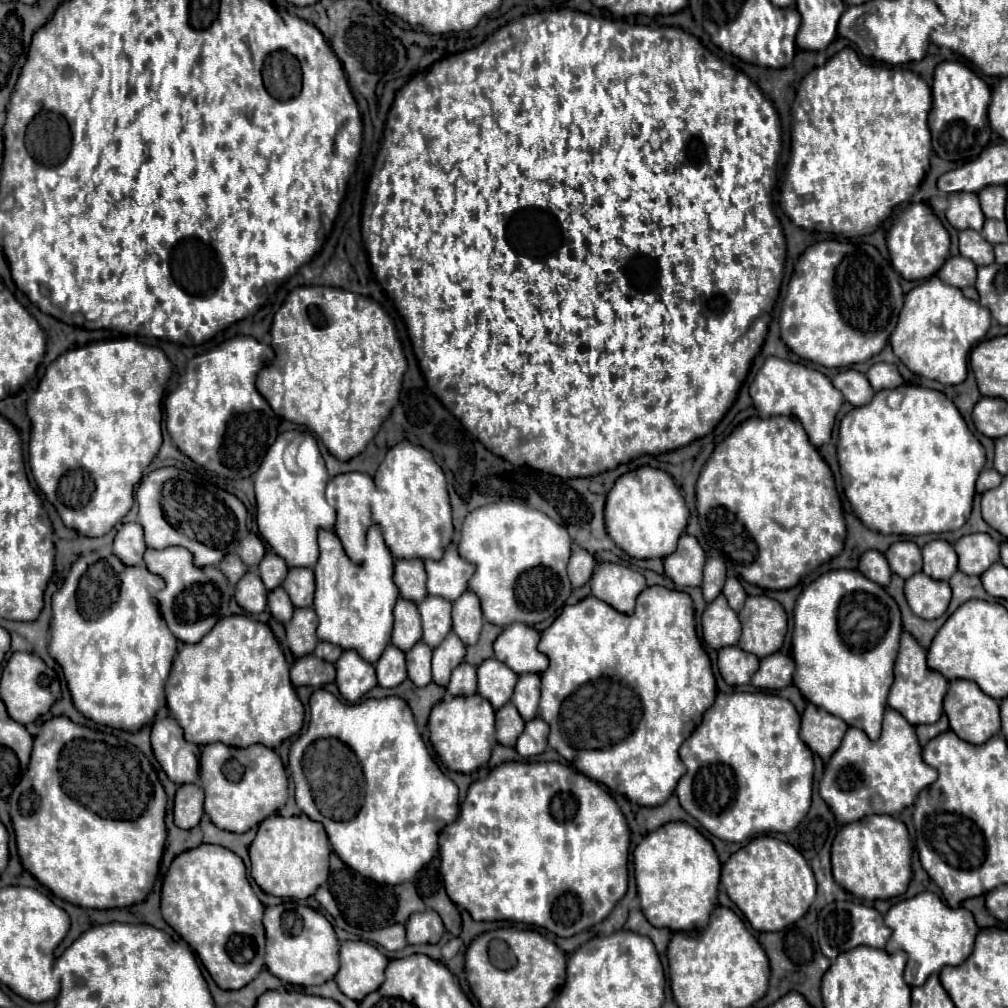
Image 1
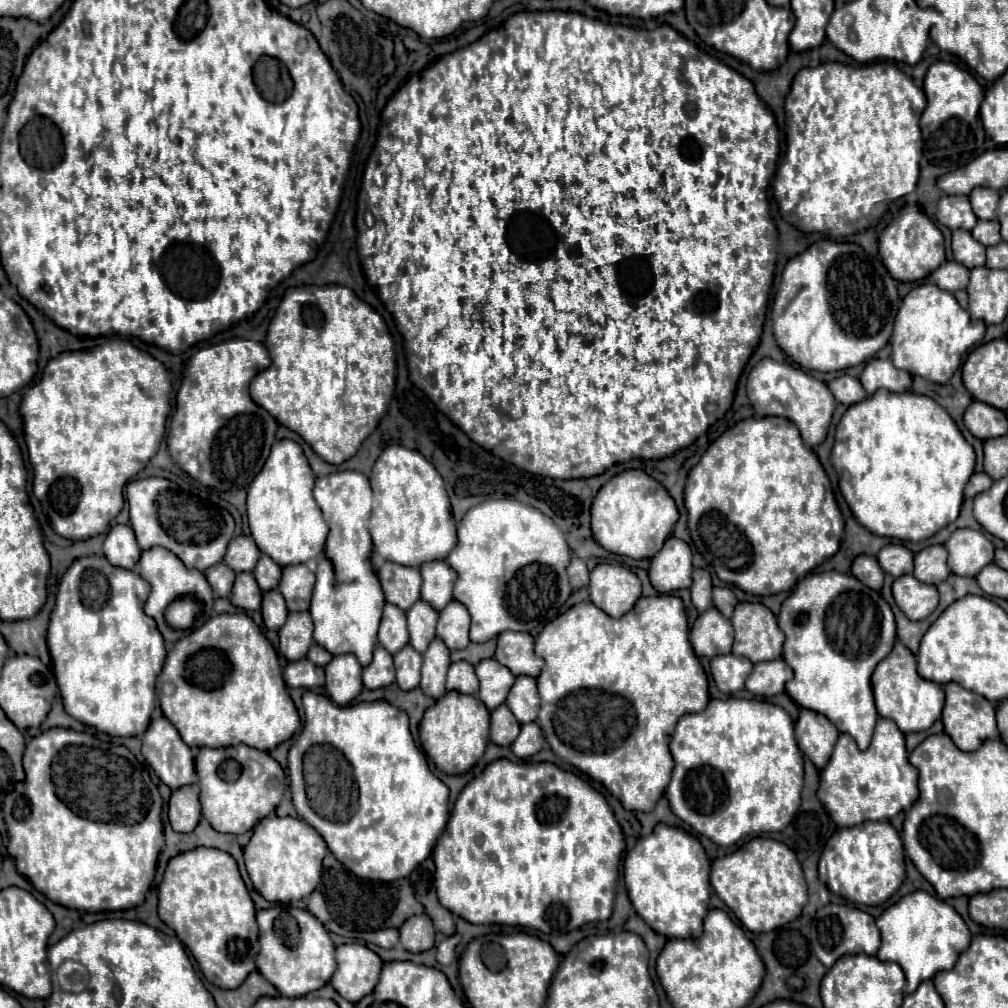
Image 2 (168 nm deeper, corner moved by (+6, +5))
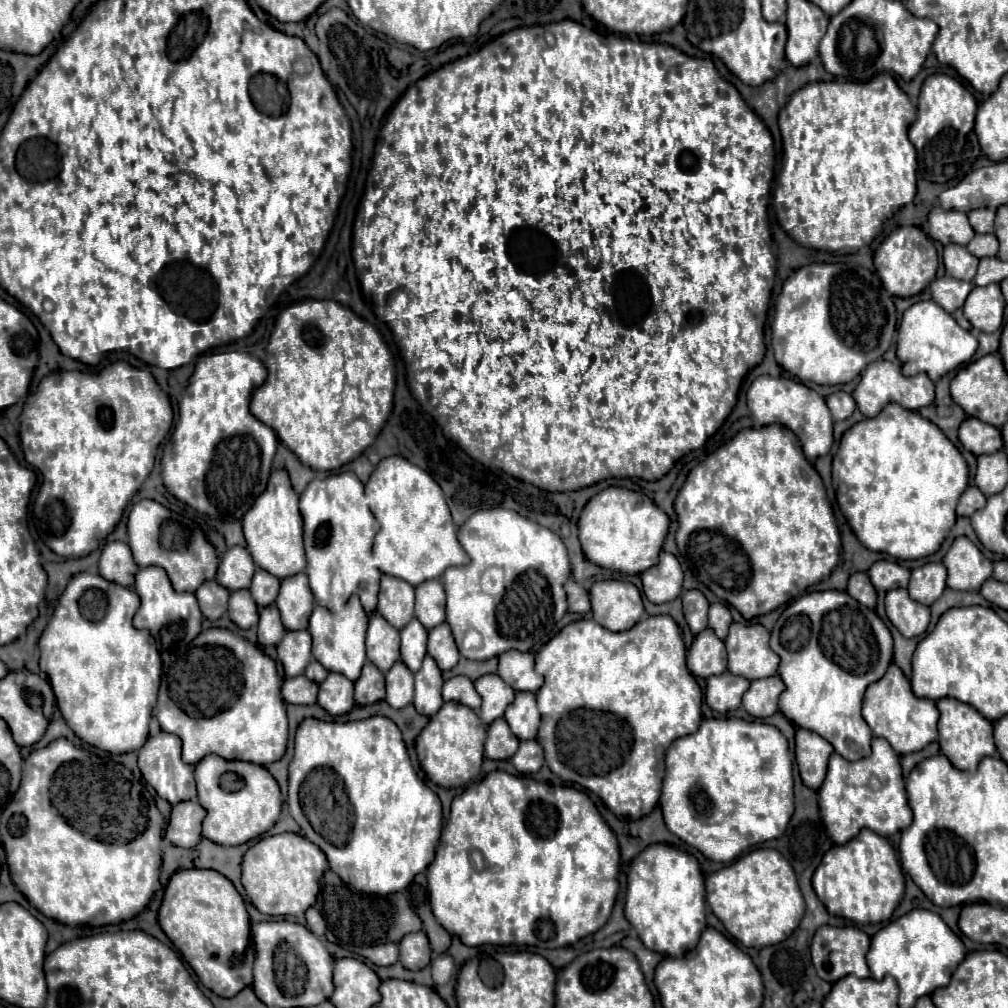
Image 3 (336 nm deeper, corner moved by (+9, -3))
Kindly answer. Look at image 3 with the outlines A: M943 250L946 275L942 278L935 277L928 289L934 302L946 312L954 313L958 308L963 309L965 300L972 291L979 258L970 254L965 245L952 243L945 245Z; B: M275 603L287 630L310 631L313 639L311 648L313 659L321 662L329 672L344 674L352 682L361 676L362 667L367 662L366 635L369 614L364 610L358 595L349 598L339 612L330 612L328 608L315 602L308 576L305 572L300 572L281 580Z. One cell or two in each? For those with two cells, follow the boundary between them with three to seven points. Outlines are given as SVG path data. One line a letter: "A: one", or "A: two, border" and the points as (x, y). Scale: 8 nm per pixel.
A: two, border (946, 275), (952, 275), (972, 283)
B: two, border (315, 602), (309, 615), (307, 629)

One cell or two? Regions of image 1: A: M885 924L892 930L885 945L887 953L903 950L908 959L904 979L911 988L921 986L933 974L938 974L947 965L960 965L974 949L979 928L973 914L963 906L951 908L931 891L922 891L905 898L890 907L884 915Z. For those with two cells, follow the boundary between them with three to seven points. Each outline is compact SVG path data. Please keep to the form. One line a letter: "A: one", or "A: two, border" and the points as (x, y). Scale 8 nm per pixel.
A: one

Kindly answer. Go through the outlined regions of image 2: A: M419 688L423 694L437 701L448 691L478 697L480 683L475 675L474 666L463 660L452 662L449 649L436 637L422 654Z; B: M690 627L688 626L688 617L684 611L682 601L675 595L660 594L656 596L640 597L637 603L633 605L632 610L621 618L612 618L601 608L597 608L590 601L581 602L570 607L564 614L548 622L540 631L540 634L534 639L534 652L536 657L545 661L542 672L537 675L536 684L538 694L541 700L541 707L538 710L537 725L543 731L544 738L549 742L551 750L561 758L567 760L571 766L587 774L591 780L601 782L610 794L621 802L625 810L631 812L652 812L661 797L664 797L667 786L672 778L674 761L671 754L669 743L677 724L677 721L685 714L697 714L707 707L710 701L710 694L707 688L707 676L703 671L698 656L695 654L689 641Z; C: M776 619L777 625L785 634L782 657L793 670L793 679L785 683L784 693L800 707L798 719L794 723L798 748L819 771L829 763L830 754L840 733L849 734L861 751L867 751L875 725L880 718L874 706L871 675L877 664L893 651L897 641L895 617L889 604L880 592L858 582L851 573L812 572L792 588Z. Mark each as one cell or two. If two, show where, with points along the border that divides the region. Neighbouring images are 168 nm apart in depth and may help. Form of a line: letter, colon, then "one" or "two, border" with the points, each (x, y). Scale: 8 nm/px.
A: two, border (452, 662), (448, 666), (445, 676), (445, 687), (448, 690)
B: one
C: two, border (800, 709), (806, 708), (822, 713), (840, 732)

